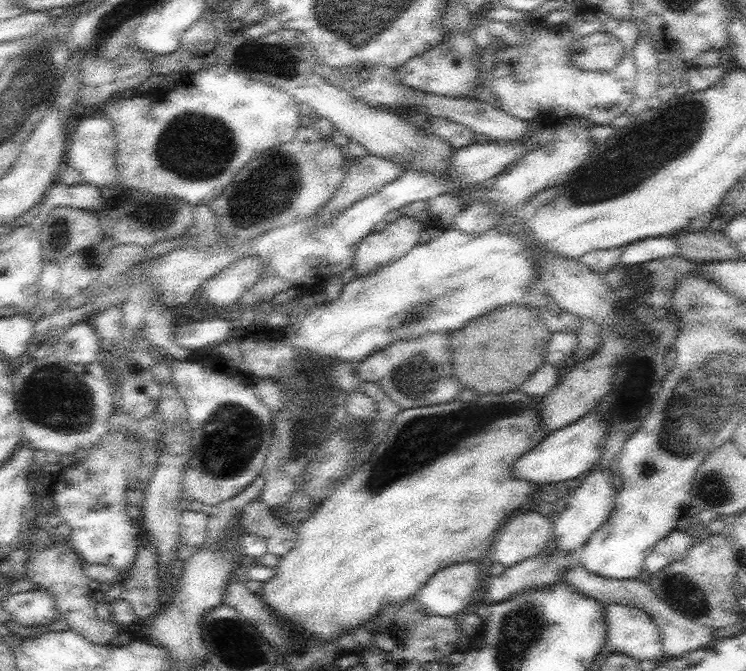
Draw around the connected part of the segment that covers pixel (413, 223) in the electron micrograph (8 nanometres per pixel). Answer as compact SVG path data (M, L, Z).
M395 215L380 232L373 232L359 242L352 268L356 277L367 275L410 252L419 245L424 225L416 218Z

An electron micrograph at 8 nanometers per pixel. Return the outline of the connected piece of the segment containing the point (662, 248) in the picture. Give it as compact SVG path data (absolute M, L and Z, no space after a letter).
M657 236L636 240L624 246L624 252L620 255L619 263L627 267L634 264L642 264L649 260L670 258L679 254L677 240L672 236Z

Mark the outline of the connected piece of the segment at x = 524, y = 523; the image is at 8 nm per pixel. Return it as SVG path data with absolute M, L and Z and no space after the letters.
M537 509L532 511L518 511L514 514L499 531L490 551L490 560L498 562L504 567L512 567L528 558L533 558L542 553L548 539L554 536L553 528L555 521L538 513Z

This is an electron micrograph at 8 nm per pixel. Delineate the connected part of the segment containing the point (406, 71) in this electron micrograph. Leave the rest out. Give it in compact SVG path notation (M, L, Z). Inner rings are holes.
M455 32L424 54L405 62L402 67L396 69L396 75L404 87L410 87L416 91L446 97L466 96L468 92L477 88L476 79L482 69L482 61L479 61L476 55L479 50L479 46L469 32L466 34Z

